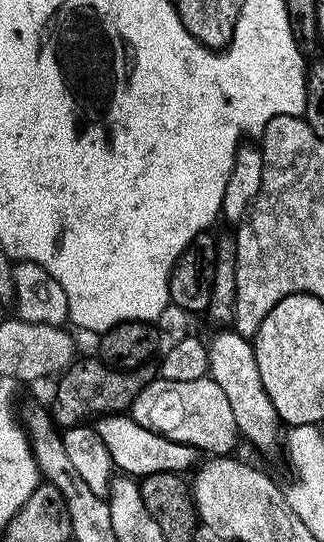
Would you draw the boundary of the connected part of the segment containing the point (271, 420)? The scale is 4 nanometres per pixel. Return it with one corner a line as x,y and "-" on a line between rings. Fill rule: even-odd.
233,329
218,331
207,344
209,355
209,376
224,390
230,405
237,429
258,449
274,449
278,445
278,427
280,420
272,399
261,383
260,370
257,366
253,344

